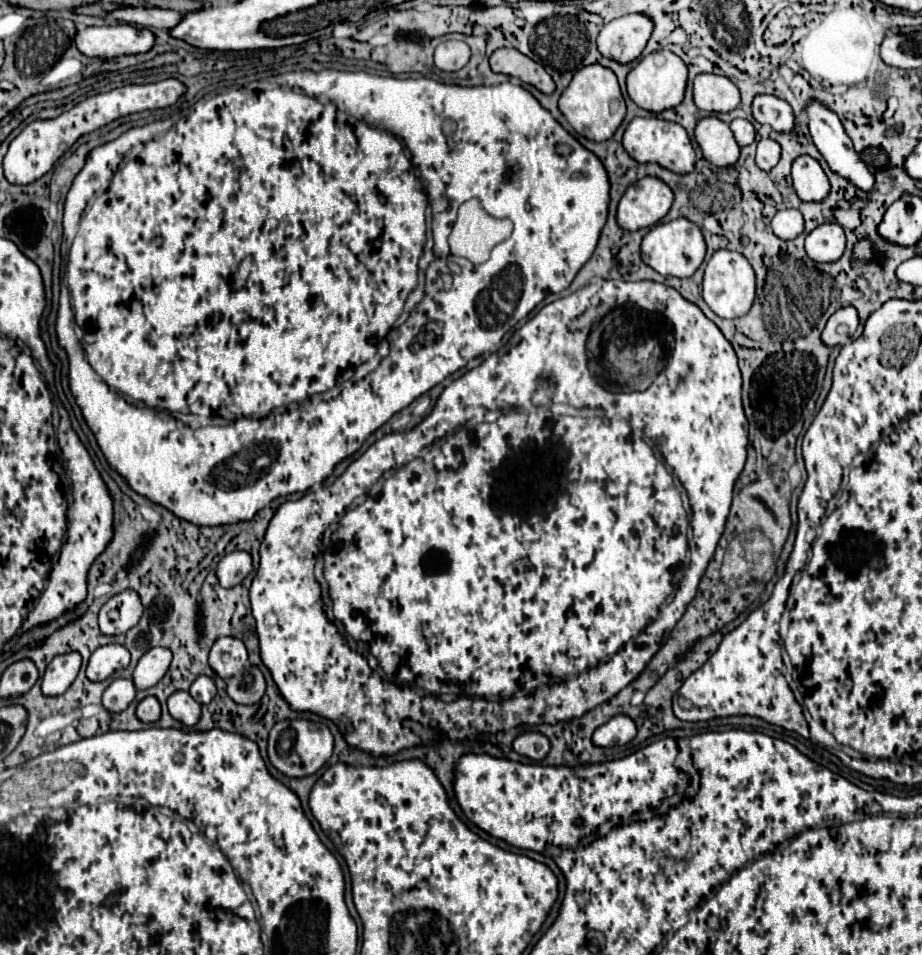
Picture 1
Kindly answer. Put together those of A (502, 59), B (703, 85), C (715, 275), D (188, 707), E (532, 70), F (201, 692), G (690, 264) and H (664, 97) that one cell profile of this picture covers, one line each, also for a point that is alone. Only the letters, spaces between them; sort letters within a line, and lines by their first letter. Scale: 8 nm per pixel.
A E
B
C
D
F
G
H

